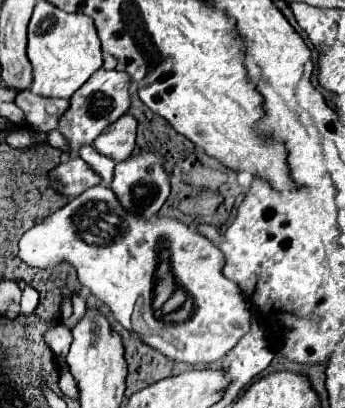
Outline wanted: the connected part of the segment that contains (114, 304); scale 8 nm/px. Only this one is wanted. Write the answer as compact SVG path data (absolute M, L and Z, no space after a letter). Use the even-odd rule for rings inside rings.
M99 184L99 186L93 186L93 188L89 188L89 190L85 190L85 192L81 194L81 196L77 196L77 198L73 198L73 200L71 200L71 202L69 202L67 206L63 206L63 208L61 208L61 210L57 210L57 212L53 212L53 214L51 214L51 216L49 216L47 220L43 220L41 224L37 224L37 226L33 226L31 230L27 230L27 232L23 234L23 238L21 238L21 242L19 242L19 256L21 256L21 260L23 260L23 262L27 262L29 266L35 266L35 268L53 268L53 266L57 266L57 264L59 264L61 260L63 260L63 262L69 262L69 264L73 264L73 266L75 266L75 270L77 270L77 274L79 274L79 282L81 282L81 286L85 286L85 288L87 288L87 290L89 290L91 294L95 294L95 296L97 296L99 300L103 300L105 304L109 304L109 310L113 312L113 316L115 316L115 320L117 320L117 322L119 322L119 324L121 324L123 328L127 328L127 330L131 330L131 332L135 332L135 334L137 334L137 336L139 336L139 338L141 338L141 340L143 340L143 342L147 344L147 346L151 346L151 348L155 348L155 350L159 350L161 354L165 354L165 356L167 356L167 358L171 358L171 360L179 360L179 362L189 362L189 364L211 364L211 362L215 362L215 360L219 360L221 356L225 356L225 354L227 354L227 352L229 352L229 350L231 350L231 348L233 348L233 346L235 346L235 344L237 344L237 342L241 340L241 336L245 336L245 332L247 332L247 330L251 328L251 312L249 312L249 302L245 300L245 296L243 296L243 292L241 292L241 288L239 288L239 286L237 286L237 284L235 284L233 280L227 280L227 278L223 276L223 252L221 252L221 250L219 250L219 248L217 248L217 246L215 246L215 244L213 244L211 240L207 240L207 238L205 238L205 236L201 236L201 234L195 234L193 230L189 230L189 226L187 226L187 224L183 224L183 222L179 222L179 220L175 220L175 218L165 218L165 216L155 216L155 218L151 218L151 220L139 220L139 216L131 216L129 212L123 212L123 206L119 204L119 200L117 200L117 196L115 196L115 194L111 192L111 188L107 188L107 186L101 186L101 184ZM103 214L115 214L115 216L119 216L119 218L123 220L123 224L121 224L121 226L117 228L117 236L113 236L111 240L109 240L109 238L107 238L107 236L105 236L105 234L103 234L103 232L99 230L99 226L97 226L97 224L101 222L101 216L103 216ZM87 236L97 236L97 238L107 238L107 244L93 244L93 238L87 238ZM163 264L169 264L169 284L173 282L173 286L175 286L175 288L177 288L177 286L179 286L179 288L183 288L183 306L179 306L179 308L167 308L167 310L153 310L153 300L155 300L155 288L157 288L157 284L159 284L159 282L163 280L163 276L161 276L161 274L163 274L163 272L167 274L167 268L165 268ZM137 302L139 302L139 318L141 318L141 322L143 322L143 326L145 326L145 330L139 330L139 328L137 328Z

